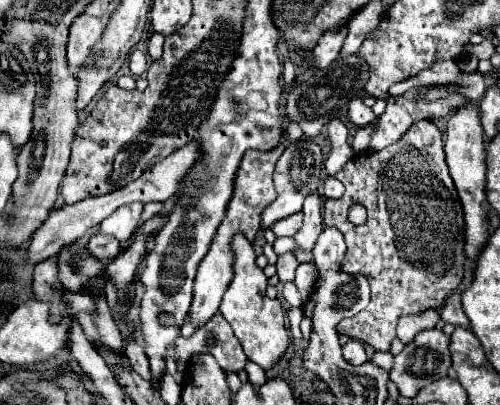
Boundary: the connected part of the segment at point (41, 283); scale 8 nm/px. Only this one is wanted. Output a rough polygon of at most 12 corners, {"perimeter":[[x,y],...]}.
{"perimeter":[[54,258],[34,268],[32,292],[50,302],[50,322],[66,318]]}

